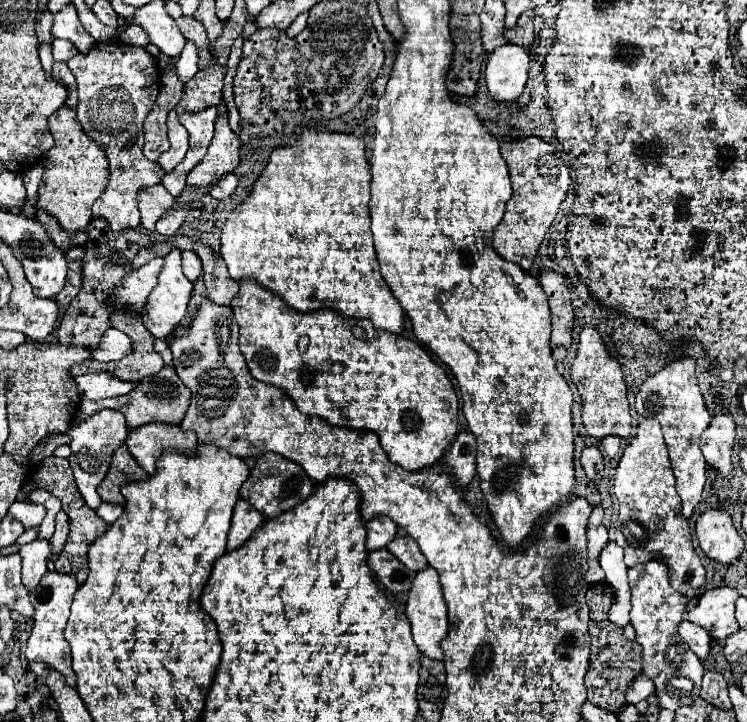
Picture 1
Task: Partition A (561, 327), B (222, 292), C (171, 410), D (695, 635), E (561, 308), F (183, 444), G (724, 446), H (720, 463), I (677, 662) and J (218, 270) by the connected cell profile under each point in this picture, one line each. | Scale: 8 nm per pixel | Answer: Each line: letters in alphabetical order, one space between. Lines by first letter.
A E
B J
C
D
F
G H
I

